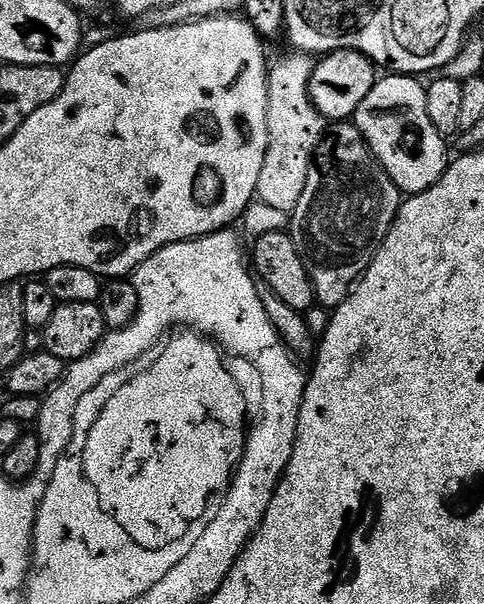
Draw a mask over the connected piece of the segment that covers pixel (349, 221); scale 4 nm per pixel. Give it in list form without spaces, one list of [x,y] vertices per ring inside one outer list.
[[[334,123],[317,147],[306,189],[287,220],[287,231],[293,237],[295,250],[307,270],[309,281],[313,283],[313,294],[318,305],[322,304],[326,310],[332,310],[348,298],[354,284],[369,269],[379,246],[387,238],[402,203],[403,193],[382,170],[381,163],[373,157],[356,123]]]

